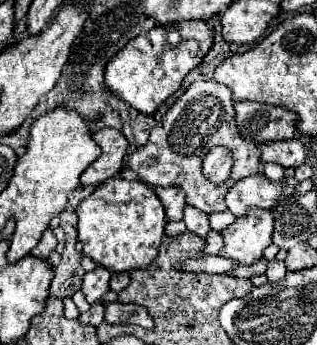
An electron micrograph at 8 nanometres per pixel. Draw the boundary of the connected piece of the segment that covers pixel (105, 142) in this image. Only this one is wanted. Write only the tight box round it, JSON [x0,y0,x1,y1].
[80,129,128,187]

